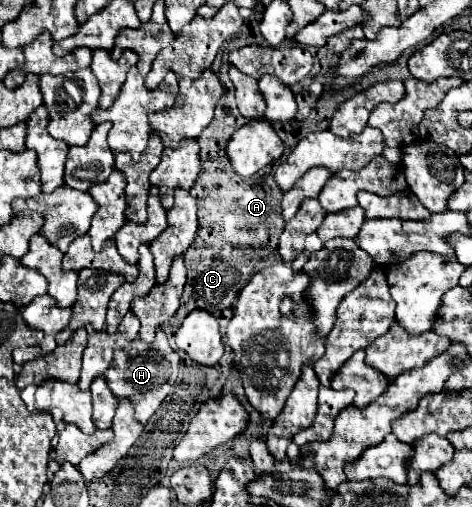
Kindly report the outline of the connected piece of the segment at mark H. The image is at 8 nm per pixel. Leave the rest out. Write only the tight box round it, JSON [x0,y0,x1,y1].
[105,329,179,425]

